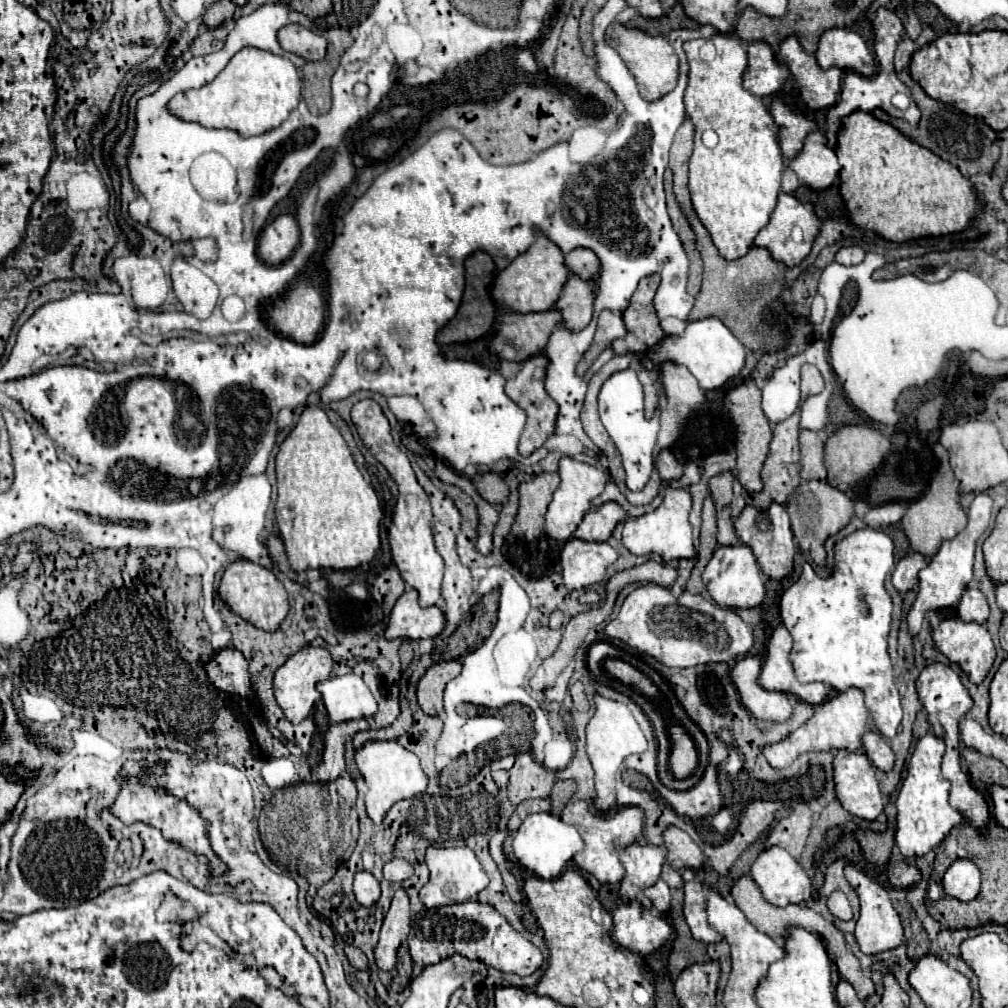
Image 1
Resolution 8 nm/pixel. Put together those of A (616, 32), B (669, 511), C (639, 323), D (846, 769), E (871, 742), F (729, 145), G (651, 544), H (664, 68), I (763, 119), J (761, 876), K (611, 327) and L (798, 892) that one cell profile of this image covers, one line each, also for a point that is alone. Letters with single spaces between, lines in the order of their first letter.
A H
B G
C
D
E
F I
J L
K

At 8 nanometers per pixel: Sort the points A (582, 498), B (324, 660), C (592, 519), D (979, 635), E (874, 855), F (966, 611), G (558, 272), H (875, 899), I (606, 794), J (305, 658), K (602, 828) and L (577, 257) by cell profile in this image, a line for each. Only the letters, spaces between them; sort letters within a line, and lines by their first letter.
A
B J
C
D
E
F
G
H
I
K
L

